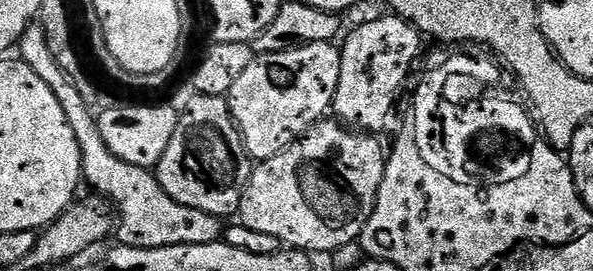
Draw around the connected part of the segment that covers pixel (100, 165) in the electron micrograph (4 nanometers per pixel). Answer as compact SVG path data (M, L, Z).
M32 24L19 37L18 50L18 61L23 62L29 68L33 68L33 72L37 72L37 76L41 76L41 80L45 80L45 84L49 84L49 88L53 92L53 96L57 96L61 108L65 108L65 120L69 124L69 128L73 128L73 136L77 136L77 144L81 148L81 160L83 161L82 181L86 185L88 182L95 189L92 191L113 207L114 213L117 215L118 245L152 250L153 248L169 248L170 246L213 244L224 237L224 219L213 216L209 212L201 212L201 208L185 208L185 204L177 204L177 200L173 200L173 196L169 196L165 192L165 188L161 188L159 179L155 177L151 170L129 164L125 160L113 156L113 152L109 152L109 148L105 148L105 140L101 140L101 132L99 131L96 115L85 104L81 92L77 92L75 81L69 76L65 76L61 64L57 64L57 60L53 60L53 54L49 52L49 40L45 40L45 32L42 26Z

